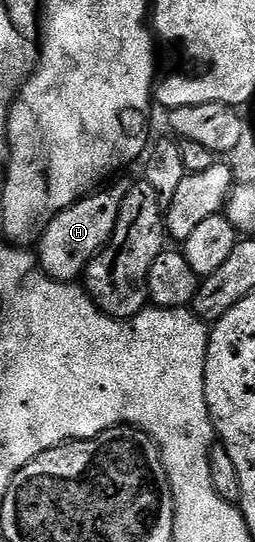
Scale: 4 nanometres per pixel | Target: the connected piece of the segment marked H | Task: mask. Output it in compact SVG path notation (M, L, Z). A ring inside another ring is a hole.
M127 187L106 189L99 188L76 204L64 208L64 212L56 215L44 228L42 237L36 243L36 257L38 265L52 280L77 283L85 275L90 261L109 244L118 223L122 201L126 199Z

